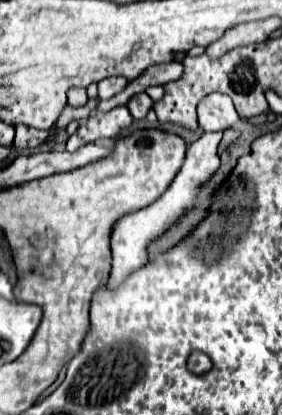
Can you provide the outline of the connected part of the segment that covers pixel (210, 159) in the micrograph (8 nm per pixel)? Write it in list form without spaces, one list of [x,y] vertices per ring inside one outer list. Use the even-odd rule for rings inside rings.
[[[220,131],[203,133],[201,139],[197,139],[195,143],[191,143],[187,147],[185,163],[183,163],[181,171],[177,173],[175,181],[171,183],[171,187],[167,189],[167,193],[163,193],[163,197],[159,197],[159,201],[151,203],[147,209],[129,213],[129,215],[119,219],[119,225],[115,225],[115,233],[111,233],[113,271],[111,271],[107,289],[115,291],[133,271],[143,269],[143,265],[147,265],[147,261],[149,261],[149,257],[147,257],[149,245],[153,241],[157,241],[161,235],[165,235],[185,213],[189,213],[195,207],[195,195],[219,171],[221,161],[219,161],[219,155],[217,155],[217,145],[219,145],[222,136],[223,133]]]

